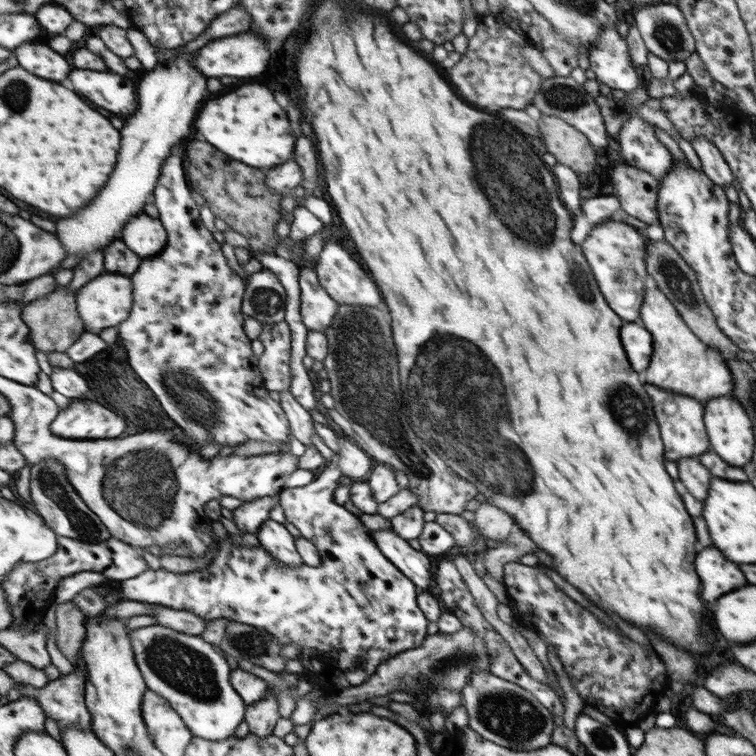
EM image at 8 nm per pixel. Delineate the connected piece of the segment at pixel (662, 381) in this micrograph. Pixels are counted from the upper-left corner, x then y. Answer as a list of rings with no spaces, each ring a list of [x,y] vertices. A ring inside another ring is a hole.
[[[650,287],[648,291],[644,291],[643,298],[639,322],[648,329],[652,337],[651,362],[645,371],[643,382],[675,394],[691,396],[702,403],[727,394],[735,381],[719,351],[711,344],[705,344],[691,331],[679,310],[660,289]]]

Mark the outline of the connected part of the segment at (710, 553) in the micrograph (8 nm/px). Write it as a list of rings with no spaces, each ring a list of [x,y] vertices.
[[[705,548],[697,554],[697,576],[705,584],[705,602],[715,602],[719,596],[747,584],[739,566],[725,560],[717,548]]]

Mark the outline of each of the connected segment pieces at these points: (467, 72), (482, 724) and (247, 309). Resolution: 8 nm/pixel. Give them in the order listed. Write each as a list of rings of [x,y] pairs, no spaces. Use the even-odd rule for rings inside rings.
[[[486,13],[478,18],[475,34],[468,40],[467,52],[445,70],[447,80],[453,84],[453,88],[457,88],[459,96],[471,104],[524,109],[530,104],[543,80],[523,59],[521,48],[525,45],[527,43],[523,37],[492,14]]]
[[[474,670],[466,686],[460,690],[468,724],[484,738],[509,750],[537,750],[549,744],[553,732],[553,715],[532,694],[516,684],[493,676],[487,670]]]
[[[261,269],[250,274],[247,280],[241,303],[244,313],[261,324],[283,320],[286,294],[275,274]]]

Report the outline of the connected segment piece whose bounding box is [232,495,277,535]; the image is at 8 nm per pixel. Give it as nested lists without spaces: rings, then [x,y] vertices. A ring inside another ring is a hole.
[[[277,495],[267,496],[263,499],[253,501],[243,501],[243,504],[235,509],[233,522],[239,528],[241,533],[257,533],[261,524],[268,520],[269,509],[275,505]]]

